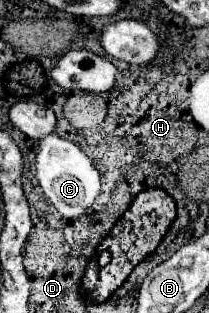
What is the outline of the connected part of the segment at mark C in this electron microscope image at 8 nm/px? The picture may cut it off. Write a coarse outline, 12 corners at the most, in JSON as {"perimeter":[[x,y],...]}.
{"perimeter":[[38,140],[36,178],[64,218],[98,198],[100,174],[74,142]]}

